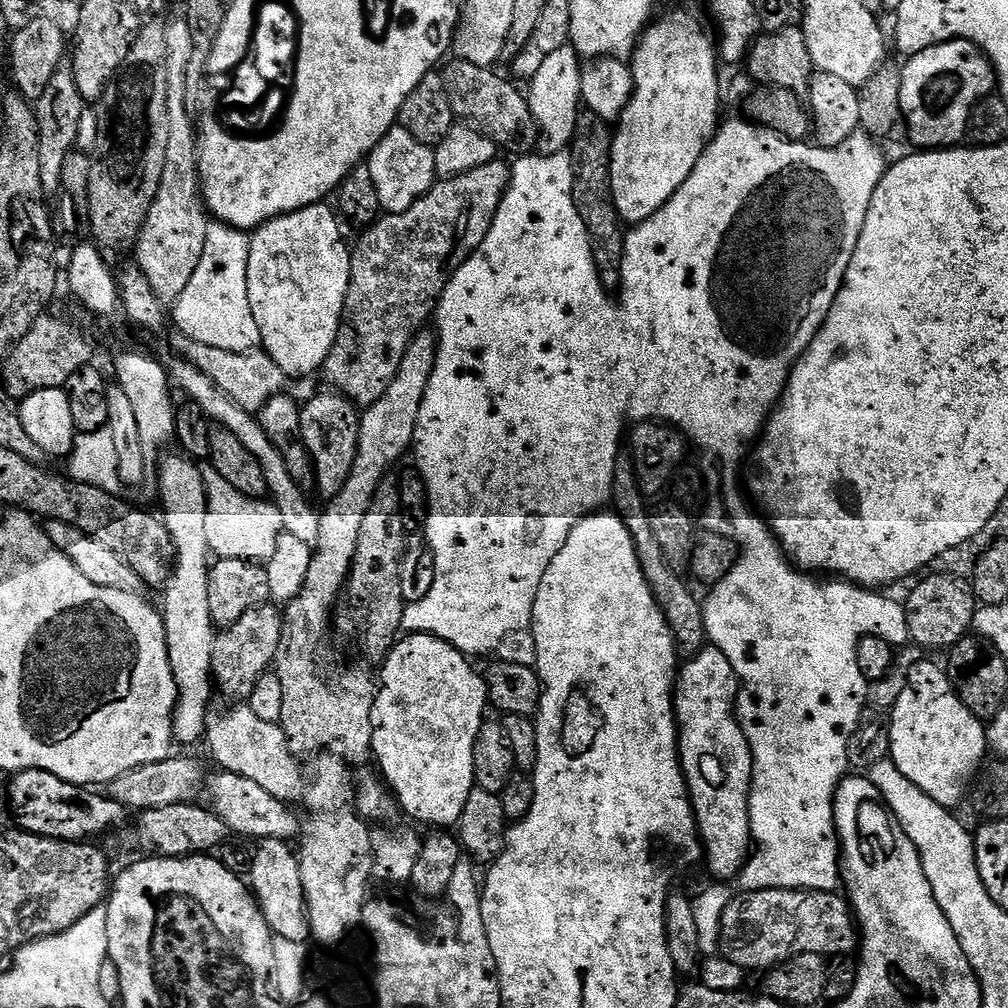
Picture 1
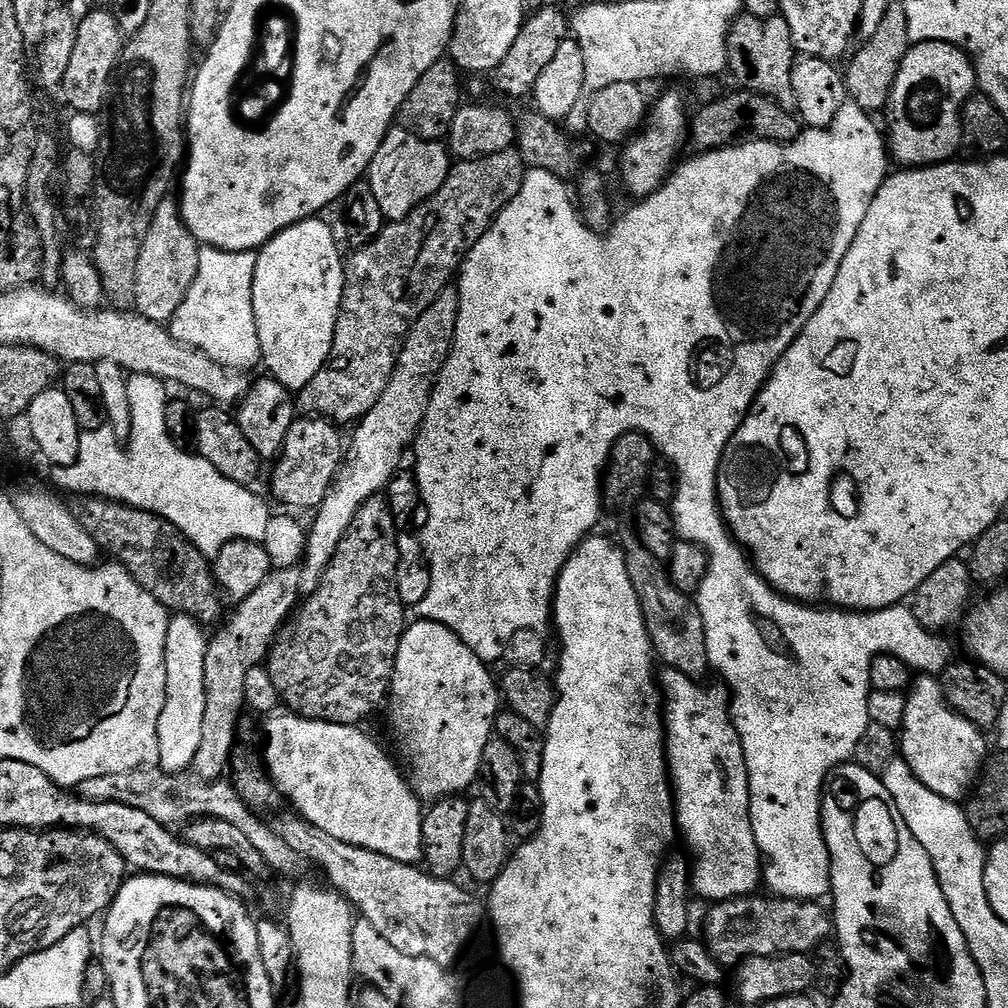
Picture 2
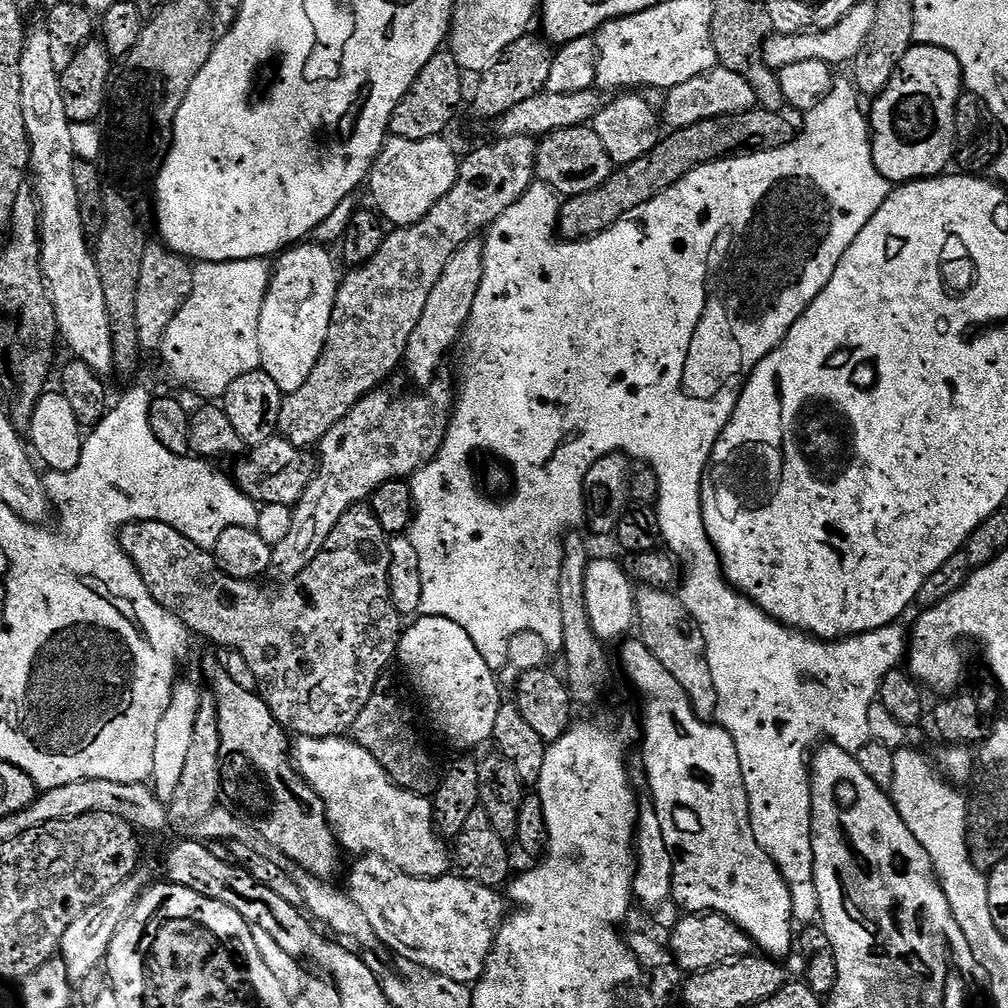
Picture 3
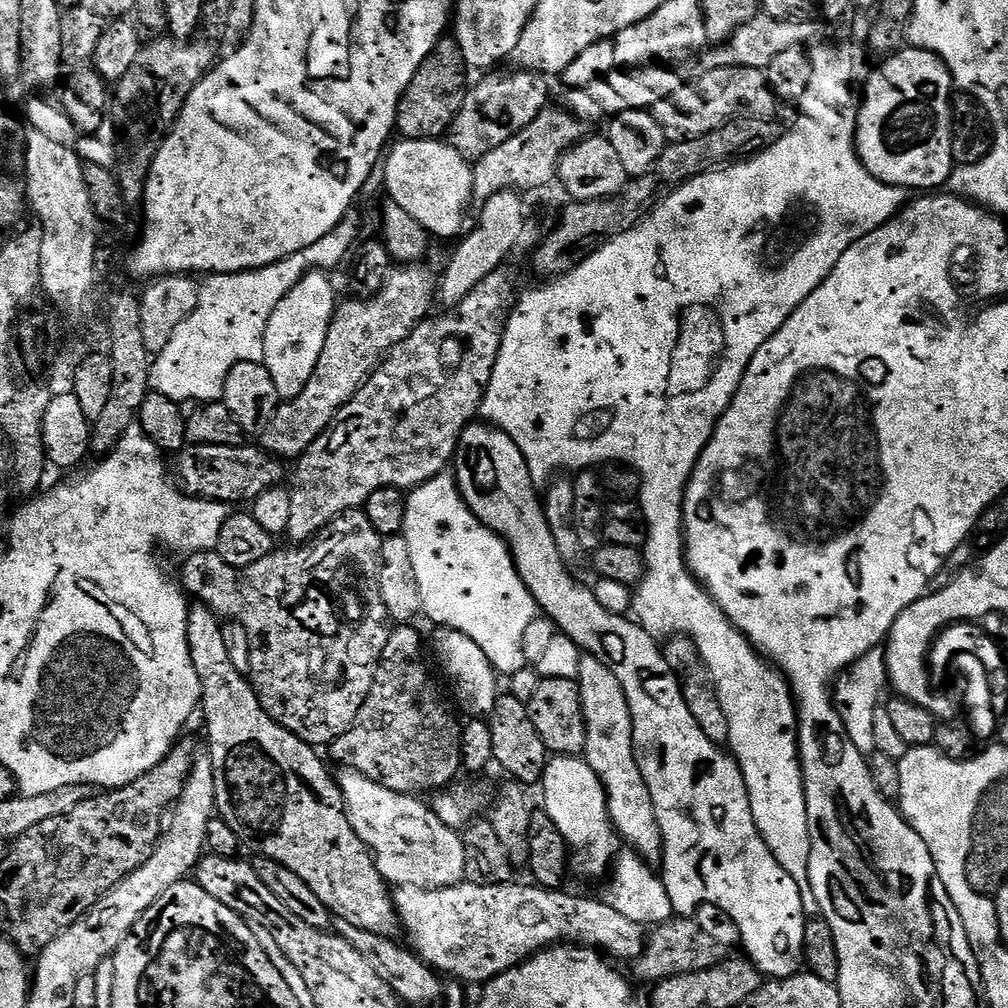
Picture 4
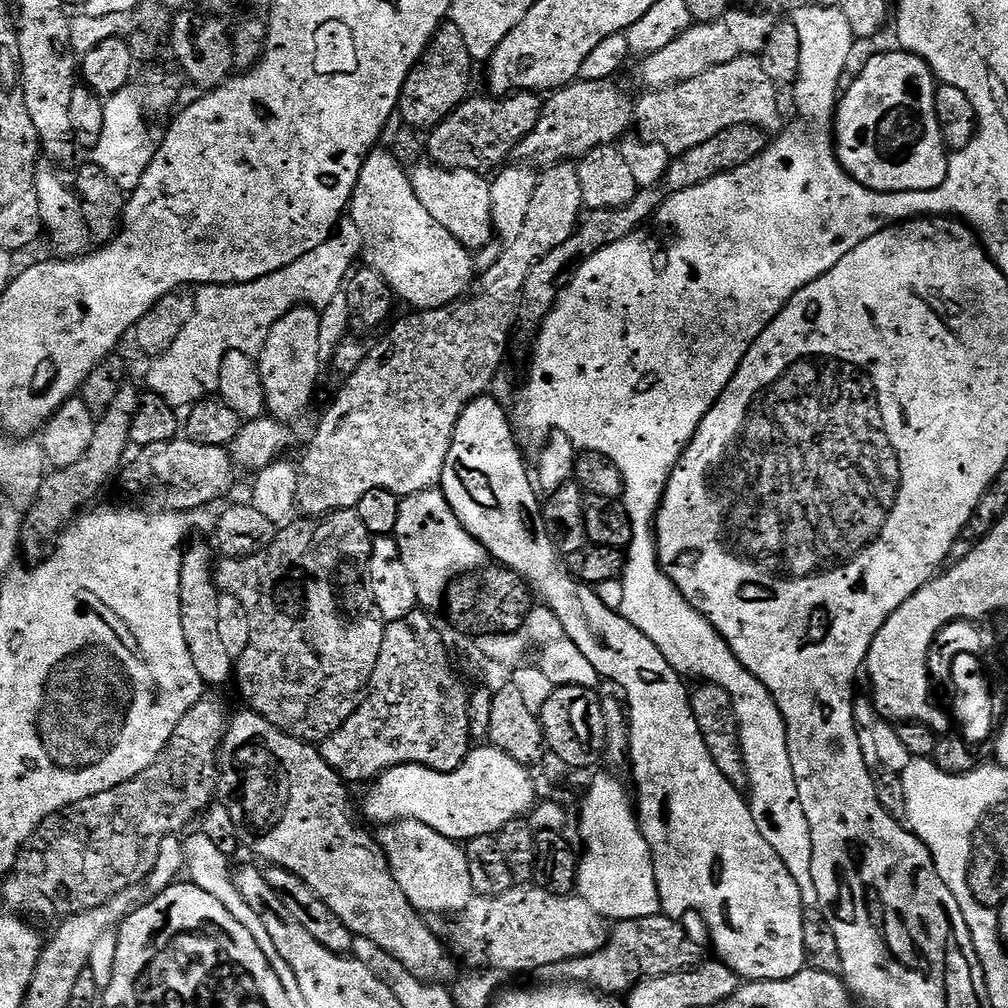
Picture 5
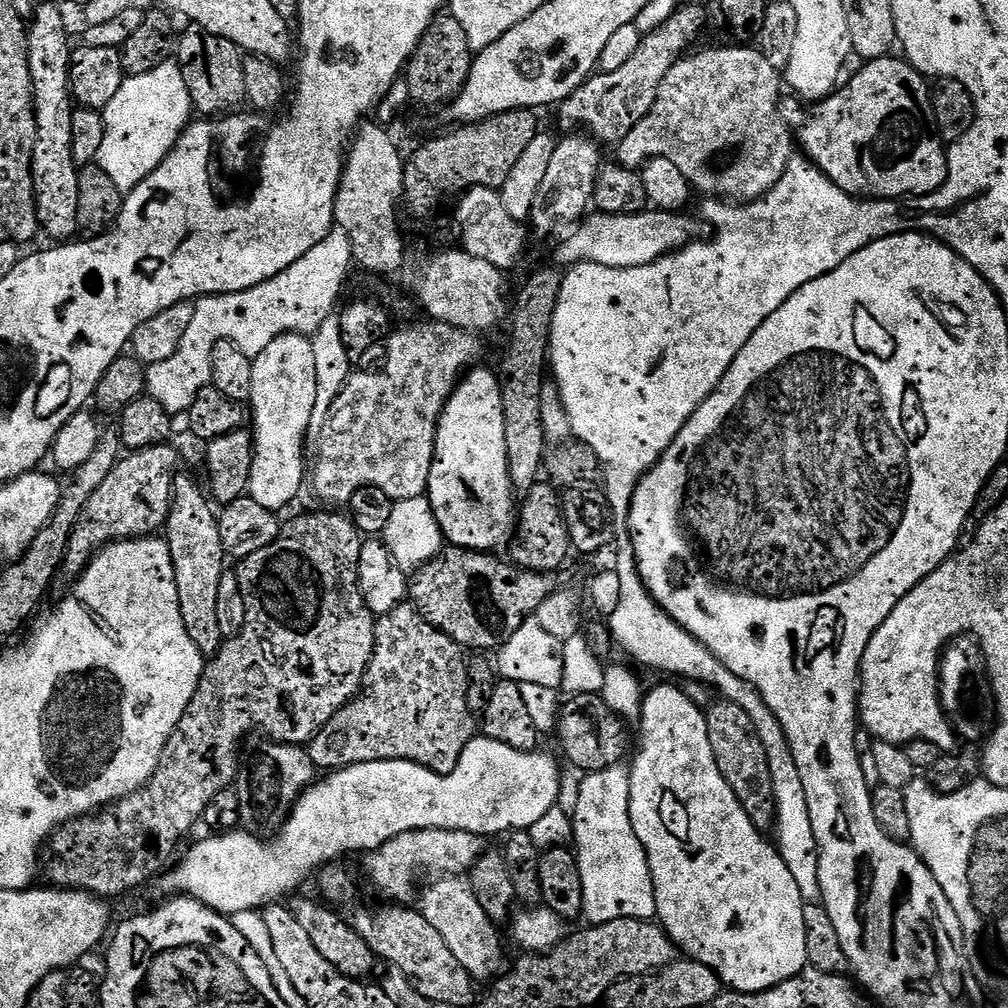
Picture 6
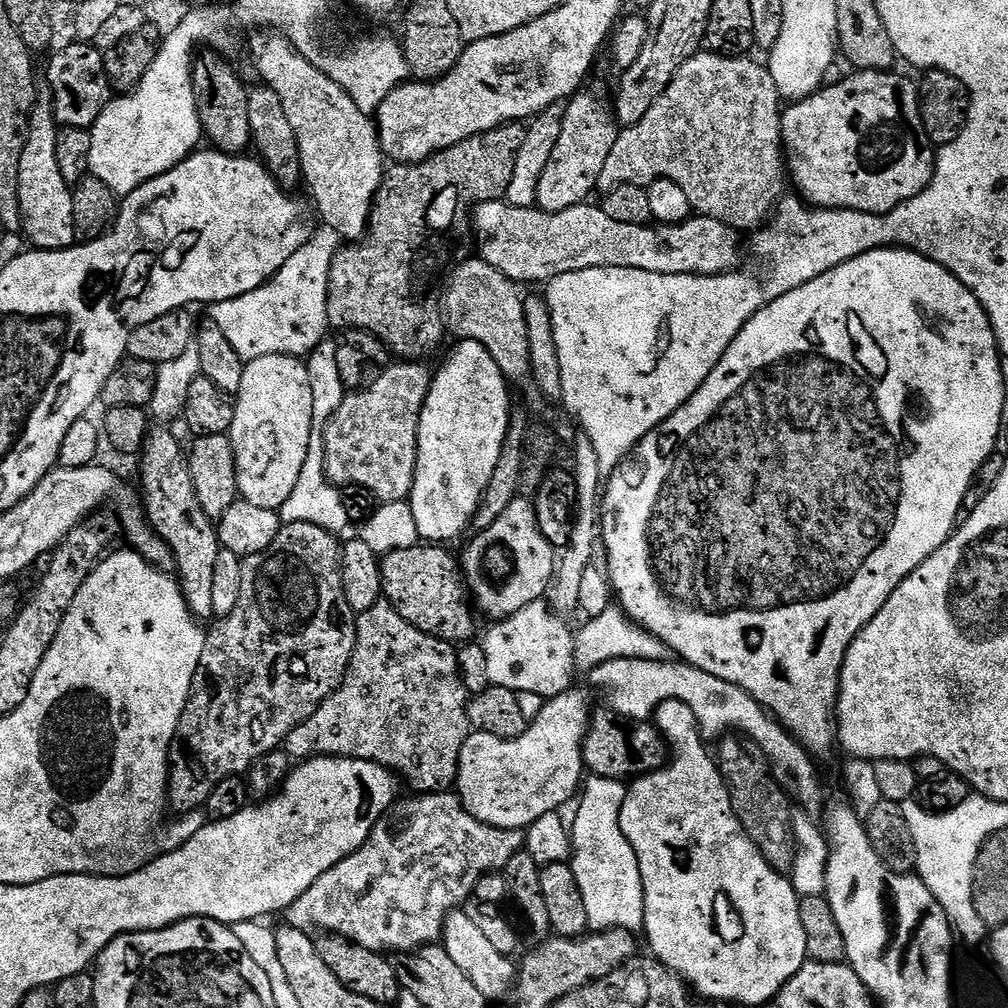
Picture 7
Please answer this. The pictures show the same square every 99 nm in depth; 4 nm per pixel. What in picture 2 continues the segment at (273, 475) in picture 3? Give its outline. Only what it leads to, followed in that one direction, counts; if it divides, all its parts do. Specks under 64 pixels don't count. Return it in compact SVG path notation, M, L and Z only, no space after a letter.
M297 418L293 420L288 438L284 443L284 450L278 459L271 465L272 468L272 496L280 504L285 504L285 509L312 508L319 509L320 503L326 498L332 484L336 481L336 475L346 459L346 440L340 437L341 429L328 418Z

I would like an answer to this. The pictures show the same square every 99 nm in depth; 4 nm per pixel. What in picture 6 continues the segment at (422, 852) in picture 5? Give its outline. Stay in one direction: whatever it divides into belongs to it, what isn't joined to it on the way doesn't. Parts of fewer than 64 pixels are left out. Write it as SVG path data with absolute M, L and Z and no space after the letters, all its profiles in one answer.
M452 874L439 877L424 892L421 893L421 904L418 904L420 911L430 926L442 934L446 946L450 946L450 951L454 953L454 958L466 966L466 970L471 974L473 981L488 982L501 971L500 959L504 952L500 949L500 936L497 925L492 923L492 919L482 910L482 906L475 897L473 888L470 886L467 877Z

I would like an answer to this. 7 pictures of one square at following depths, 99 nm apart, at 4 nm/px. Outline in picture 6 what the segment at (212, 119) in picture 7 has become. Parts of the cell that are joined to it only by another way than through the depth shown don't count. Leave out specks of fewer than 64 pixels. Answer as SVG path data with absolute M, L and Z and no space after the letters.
M189 23L186 27L177 39L174 59L182 70L186 90L190 90L193 109L208 118L235 113L239 109L236 107L246 101L246 77L242 74L245 53L229 39L210 34L202 26Z

